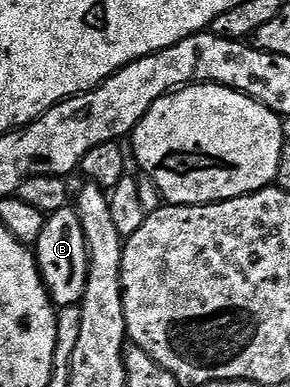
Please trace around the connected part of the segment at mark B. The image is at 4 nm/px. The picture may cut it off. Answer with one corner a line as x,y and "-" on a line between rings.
75,208
47,214
42,235
38,235
38,243
34,246
36,265
40,269
40,278
48,289
52,304
65,309
71,305
79,305
84,299
88,282
88,244
80,216

